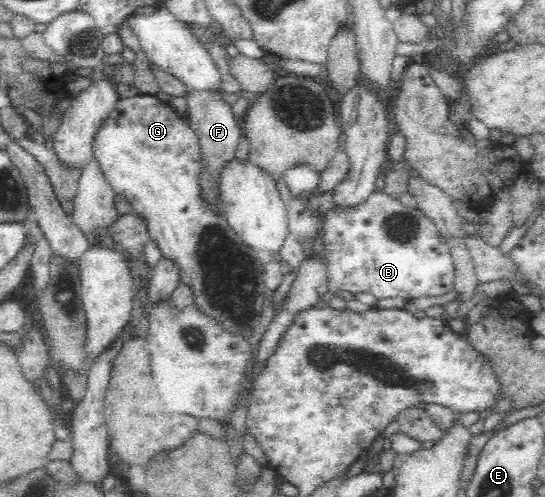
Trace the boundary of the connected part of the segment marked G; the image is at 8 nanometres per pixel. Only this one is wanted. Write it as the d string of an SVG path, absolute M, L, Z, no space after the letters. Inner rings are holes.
M138 93L135 96L127 97L124 99L118 99L115 107L107 115L105 121L97 127L93 137L93 153L94 159L97 160L101 173L105 176L107 183L114 189L116 195L124 195L132 205L132 211L138 213L141 217L146 219L148 225L148 232L150 239L155 239L158 243L161 253L165 257L173 257L178 263L178 266L182 269L180 273L180 279L183 284L191 285L193 288L194 302L198 303L201 311L208 312L209 315L215 315L216 319L220 320L229 331L235 331L236 333L244 333L248 328L252 328L255 322L261 317L261 310L265 305L265 291L264 279L263 279L263 267L264 261L260 255L258 255L253 248L245 245L241 238L237 235L237 232L228 224L228 221L221 217L219 214L215 214L203 200L201 200L201 190L199 190L199 167L201 167L201 153L198 143L198 136L188 126L185 121L179 116L177 111L168 103L159 100L156 95L141 94Z

